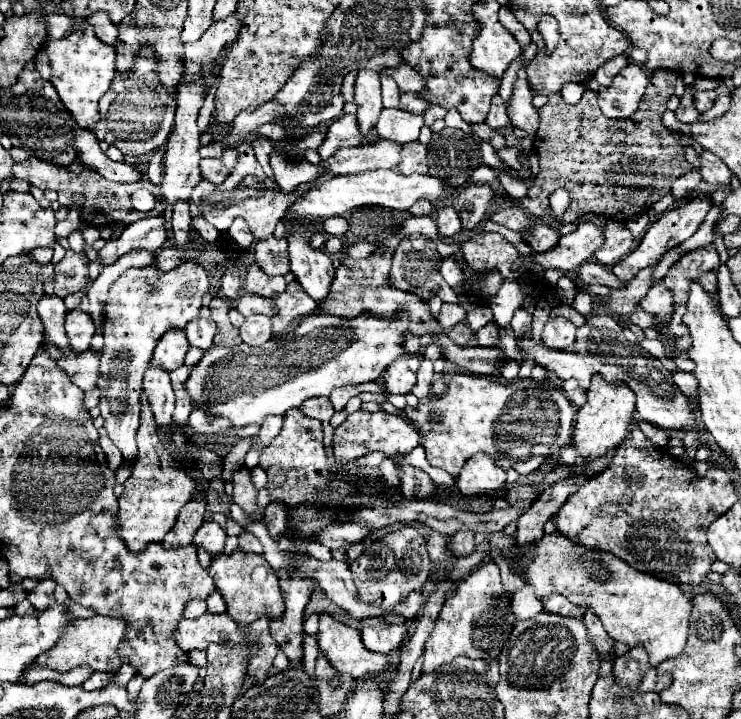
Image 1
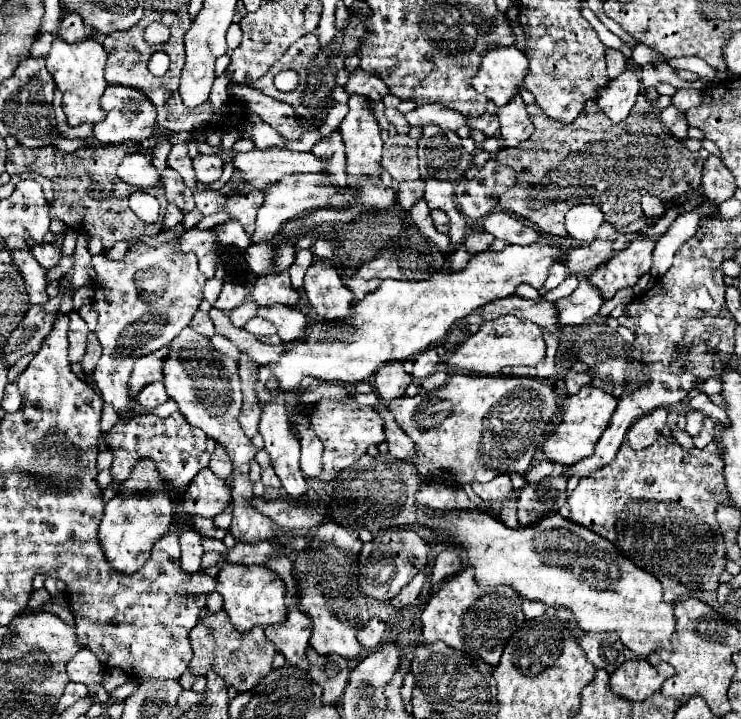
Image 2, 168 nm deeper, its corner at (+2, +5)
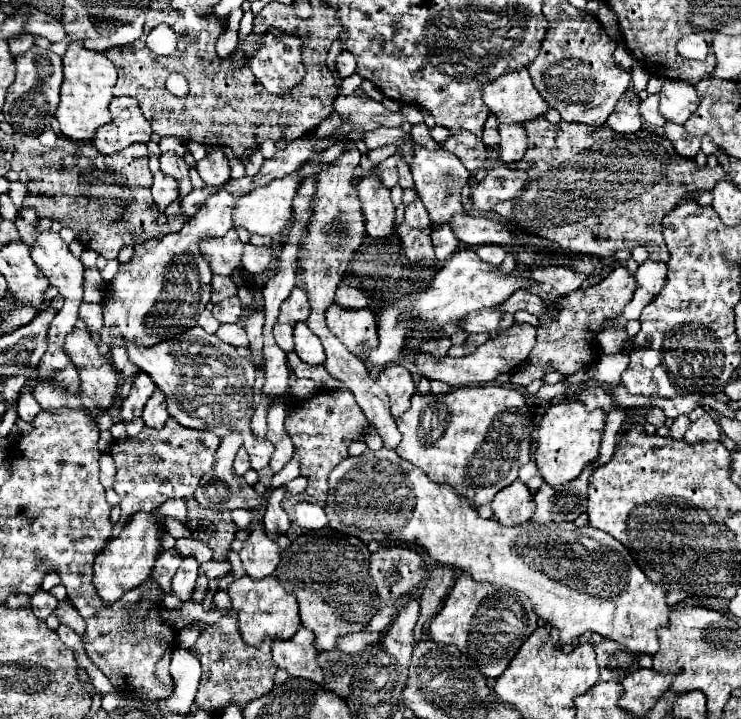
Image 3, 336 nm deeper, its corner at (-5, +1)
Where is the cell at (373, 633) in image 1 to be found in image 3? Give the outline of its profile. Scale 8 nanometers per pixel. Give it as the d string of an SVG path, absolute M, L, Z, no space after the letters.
M359 631L359 633L351 633L349 637L341 637L339 647L343 653L357 653L357 651L365 651L369 645L379 643L381 633L377 631Z

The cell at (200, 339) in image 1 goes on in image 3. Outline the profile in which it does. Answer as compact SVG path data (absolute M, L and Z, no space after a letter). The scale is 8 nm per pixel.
M203 311L203 313L199 315L199 319L197 319L197 325L203 327L207 333L215 333L217 327L219 327L219 323L217 323L215 317L211 315L211 311Z

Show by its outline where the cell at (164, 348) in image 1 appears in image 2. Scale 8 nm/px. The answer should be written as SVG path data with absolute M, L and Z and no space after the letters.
M162 347L150 355L144 355L134 363L134 369L130 375L130 397L136 397L142 387L154 381L162 381L162 365L164 365L166 353L168 353L168 347Z

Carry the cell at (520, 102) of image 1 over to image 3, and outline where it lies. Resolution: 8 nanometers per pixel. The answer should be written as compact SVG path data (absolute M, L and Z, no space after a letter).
M499 125L499 157L507 161L519 161L523 159L527 151L527 129L525 125Z

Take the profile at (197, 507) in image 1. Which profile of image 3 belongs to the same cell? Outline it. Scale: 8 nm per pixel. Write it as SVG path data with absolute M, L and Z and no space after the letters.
M229 435L229 437L221 439L221 445L217 449L217 457L215 457L213 469L209 473L205 473L205 477L201 477L201 485L197 487L197 493L195 493L195 499L197 499L197 503L201 507L211 509L215 513L233 511L233 509L249 509L249 511L259 513L261 509L267 509L269 501L263 495L259 495L251 485L247 485L245 479L235 475L235 471L233 471L233 457L235 457L239 447L241 447L241 437Z

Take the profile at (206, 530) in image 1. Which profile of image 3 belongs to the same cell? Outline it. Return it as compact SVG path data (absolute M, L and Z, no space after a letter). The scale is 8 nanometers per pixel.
M183 557L183 563L181 567L177 569L175 577L173 577L173 583L171 583L171 589L173 589L173 595L181 601L189 601L191 599L191 593L193 593L193 587L195 587L195 581L199 577L199 561L195 557Z

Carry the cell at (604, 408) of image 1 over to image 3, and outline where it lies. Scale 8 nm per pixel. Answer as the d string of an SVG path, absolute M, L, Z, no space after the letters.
M571 399L567 403L559 403L547 409L533 435L533 441L537 443L535 463L541 477L549 485L563 485L567 481L573 481L587 465L591 465L599 457L605 417L607 415L603 409L587 411L585 403L579 399Z

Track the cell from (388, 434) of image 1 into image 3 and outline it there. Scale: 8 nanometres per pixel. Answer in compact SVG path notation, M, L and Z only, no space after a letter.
M321 389L313 399L295 401L295 411L287 417L285 429L295 443L295 451L301 457L301 475L309 479L307 495L323 503L329 495L329 473L349 457L349 445L361 441L367 431L373 431L371 421L359 409L353 393L347 389Z

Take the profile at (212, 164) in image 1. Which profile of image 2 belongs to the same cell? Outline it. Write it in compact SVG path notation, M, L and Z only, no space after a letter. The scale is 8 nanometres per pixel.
M198 155L198 157L194 157L196 177L204 185L218 181L222 177L222 169L224 169L224 163L218 155Z

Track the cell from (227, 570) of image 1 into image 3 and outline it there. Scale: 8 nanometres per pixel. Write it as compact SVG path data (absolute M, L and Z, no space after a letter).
M241 577L235 579L227 591L233 609L237 611L237 621L241 629L241 637L247 645L259 645L265 637L269 639L289 639L299 629L299 609L297 599L283 589L277 577L265 577L265 579L251 579Z

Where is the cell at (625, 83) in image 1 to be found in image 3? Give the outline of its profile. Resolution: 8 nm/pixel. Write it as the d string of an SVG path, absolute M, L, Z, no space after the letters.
M627 89L627 93L619 99L619 103L615 105L613 113L609 115L609 119L605 121L613 131L619 133L635 133L643 127L641 115L639 115L639 95L633 89Z

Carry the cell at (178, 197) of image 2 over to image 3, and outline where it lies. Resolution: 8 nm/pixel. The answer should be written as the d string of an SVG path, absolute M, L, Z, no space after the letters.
M163 153L161 155L161 171L171 175L177 185L179 185L179 197L185 197L189 195L189 191L193 189L191 187L191 181L189 181L189 167L185 165L183 157L175 155L175 153Z

